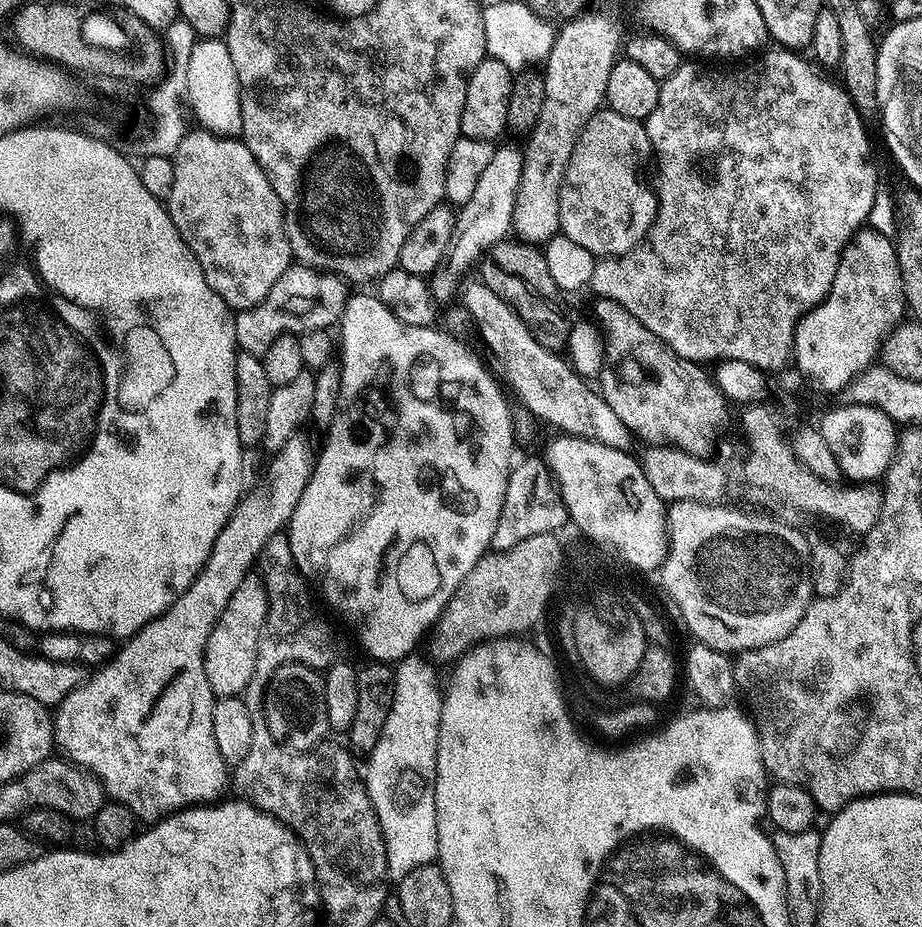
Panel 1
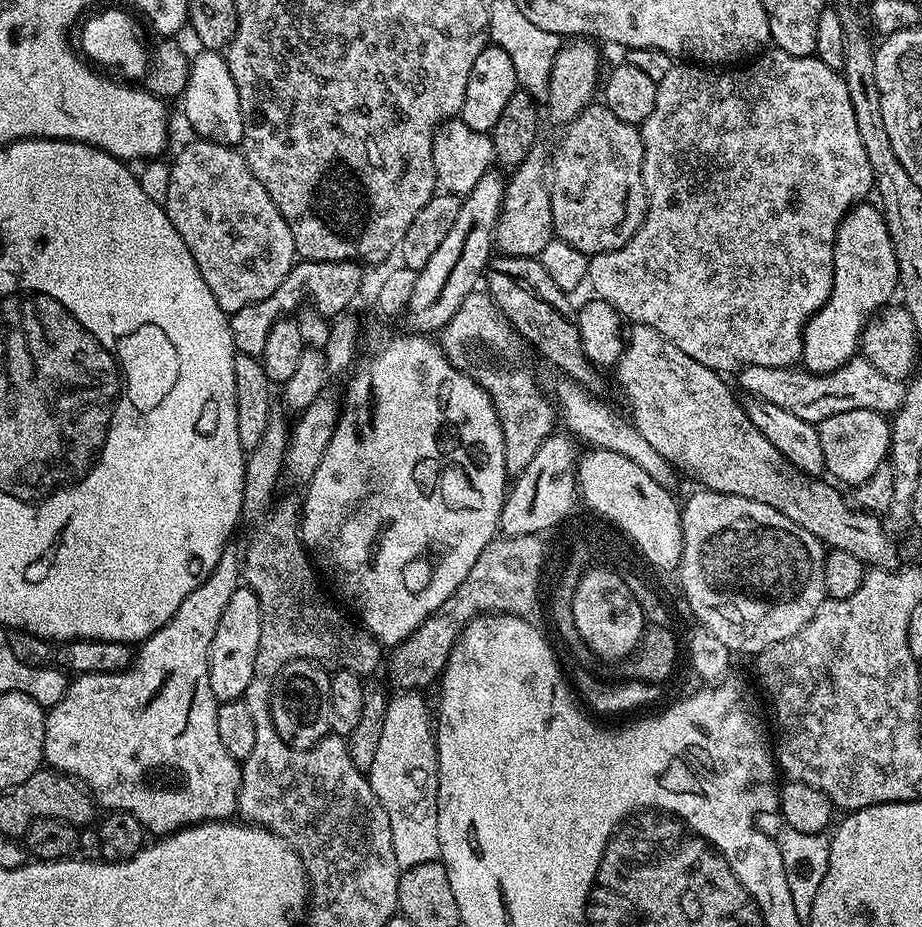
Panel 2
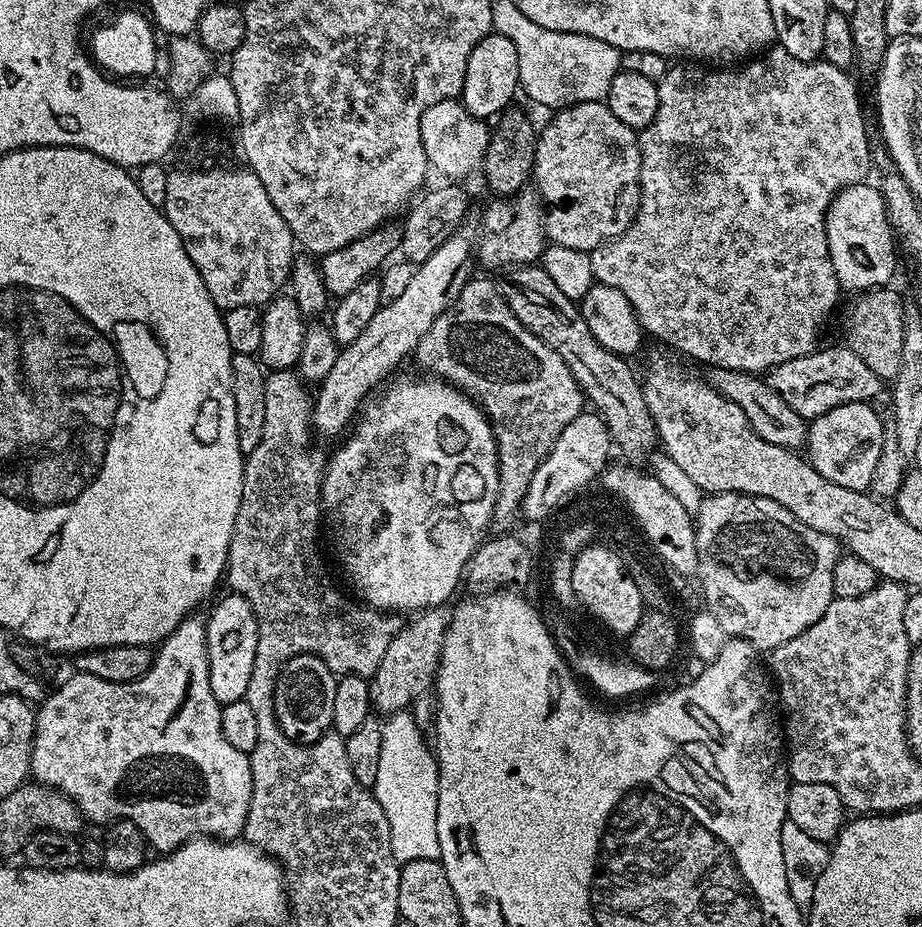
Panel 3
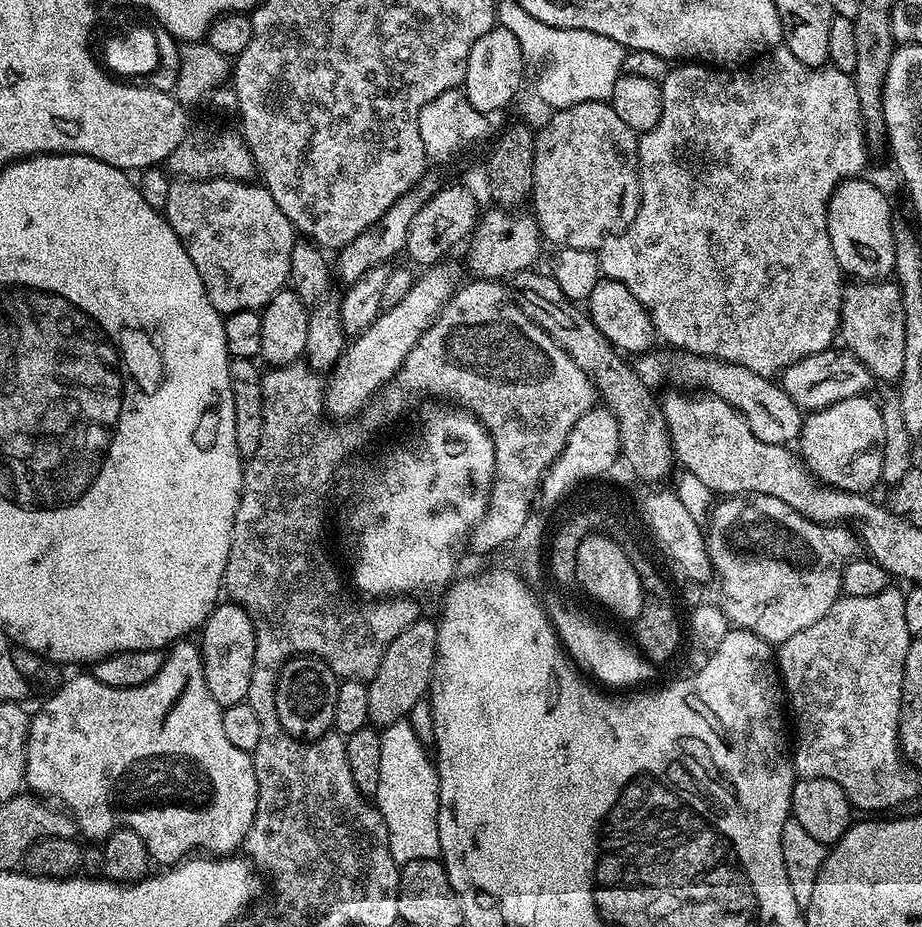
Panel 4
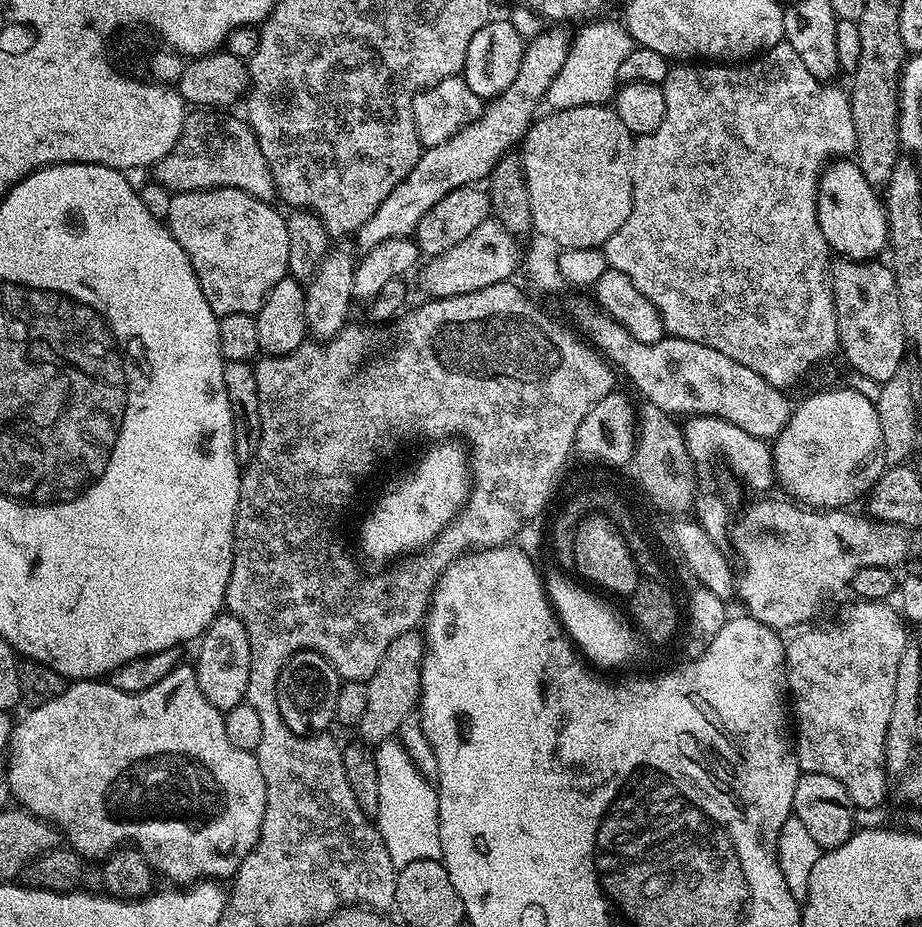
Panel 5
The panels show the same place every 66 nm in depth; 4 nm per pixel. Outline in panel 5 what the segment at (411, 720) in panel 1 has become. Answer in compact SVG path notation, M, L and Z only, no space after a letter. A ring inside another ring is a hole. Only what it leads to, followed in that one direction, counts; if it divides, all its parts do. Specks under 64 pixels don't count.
M399 739L383 740L375 745L374 759L378 770L378 810L374 823L390 850L390 862L399 870L410 866L410 862L440 860L440 793L429 777L423 776L414 766L410 754L401 746Z

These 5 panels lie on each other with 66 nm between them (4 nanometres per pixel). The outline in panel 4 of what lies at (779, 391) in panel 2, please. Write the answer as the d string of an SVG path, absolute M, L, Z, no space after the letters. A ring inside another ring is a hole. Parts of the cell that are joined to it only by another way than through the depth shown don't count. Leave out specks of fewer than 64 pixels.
M836 346L794 362L782 374L782 386L786 394L790 394L793 402L808 414L821 412L846 398L867 393L871 384L874 384L873 376L866 370L866 366L862 366L862 362L858 362L855 354Z

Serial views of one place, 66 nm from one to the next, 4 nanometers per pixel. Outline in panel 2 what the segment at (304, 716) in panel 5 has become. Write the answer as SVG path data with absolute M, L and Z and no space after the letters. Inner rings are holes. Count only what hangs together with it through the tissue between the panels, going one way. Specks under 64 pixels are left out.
M292 660L282 666L272 684L272 721L274 730L292 748L315 748L323 736L332 732L330 726L329 669L310 660Z

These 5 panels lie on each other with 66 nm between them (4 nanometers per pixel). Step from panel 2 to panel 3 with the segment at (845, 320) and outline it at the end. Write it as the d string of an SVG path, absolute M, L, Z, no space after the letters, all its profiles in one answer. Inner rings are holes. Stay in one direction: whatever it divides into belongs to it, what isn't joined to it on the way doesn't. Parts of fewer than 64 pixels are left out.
M865 182L843 188L828 207L824 225L834 274L845 293L869 292L871 288L882 288L893 283L897 241L892 223L888 220L886 202L875 183Z

